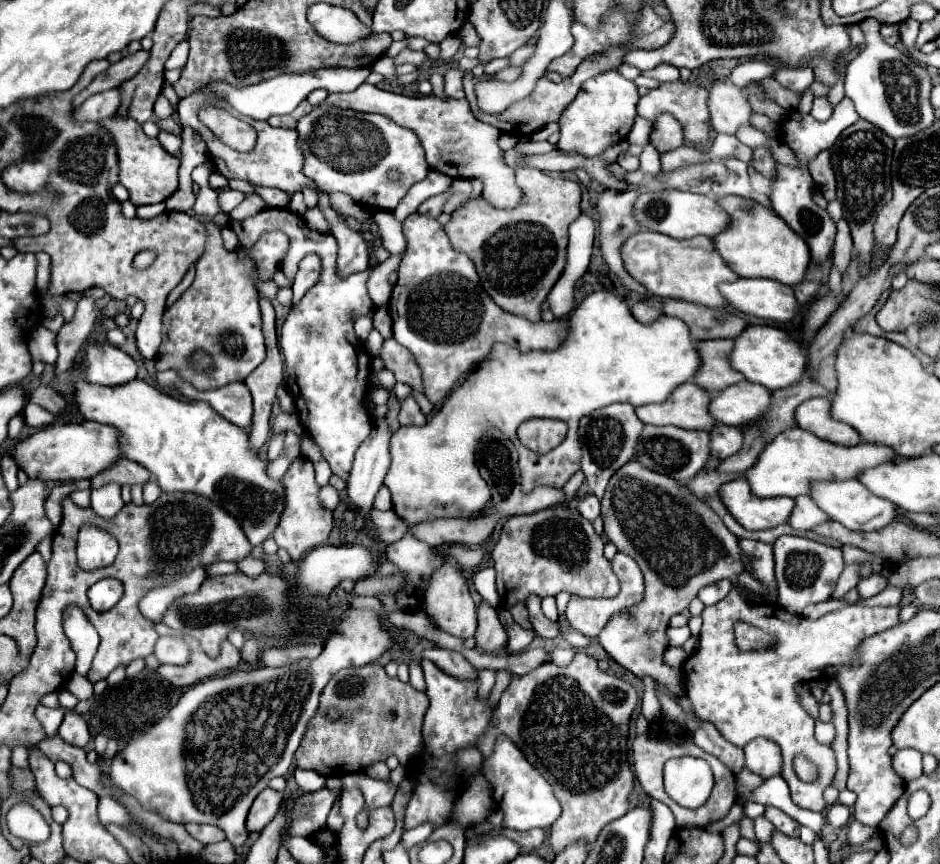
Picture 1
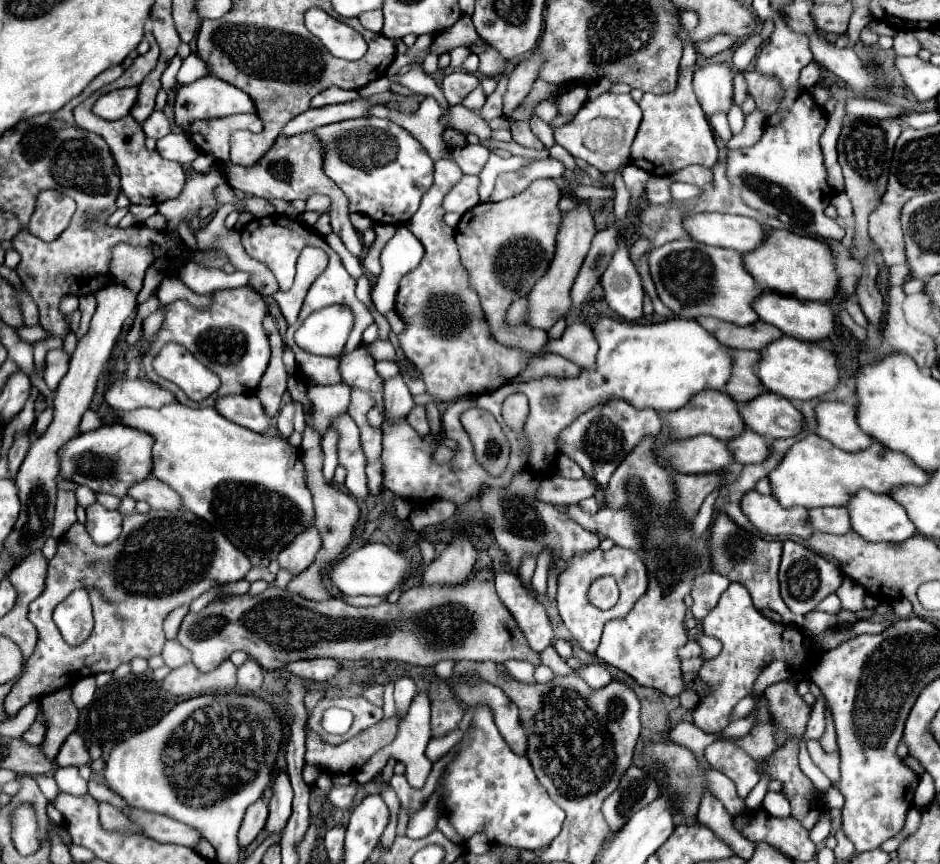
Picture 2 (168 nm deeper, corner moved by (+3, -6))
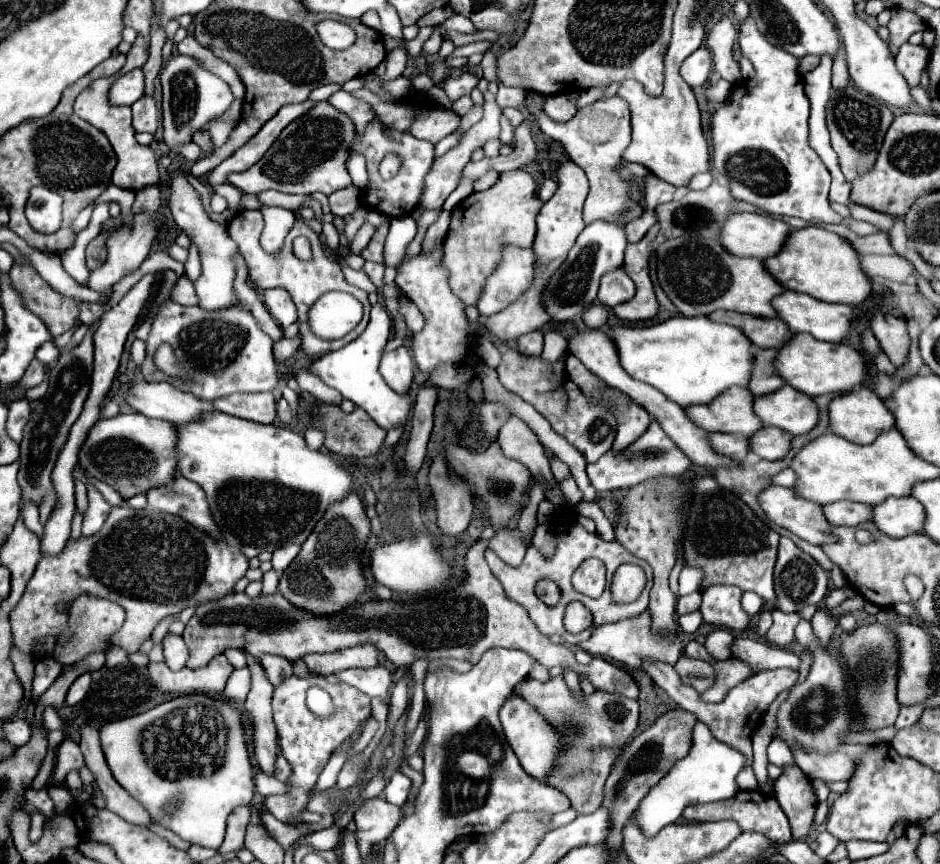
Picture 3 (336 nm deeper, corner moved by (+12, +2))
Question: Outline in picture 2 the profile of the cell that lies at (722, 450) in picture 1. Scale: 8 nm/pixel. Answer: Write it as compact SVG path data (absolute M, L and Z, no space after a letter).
M745 430L735 440L729 440L727 448L733 454L733 460L739 462L739 464L763 462L767 458L767 454L769 454L765 438L755 434L755 432L751 432L751 430Z

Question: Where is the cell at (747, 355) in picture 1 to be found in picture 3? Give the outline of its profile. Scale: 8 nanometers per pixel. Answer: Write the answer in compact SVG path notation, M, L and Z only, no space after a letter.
M794 334L790 342L786 342L778 350L776 358L776 370L778 374L796 390L808 394L808 396L820 396L830 392L848 392L856 386L862 386L866 382L868 370L864 356L846 346L846 344L832 344L812 338L810 334Z

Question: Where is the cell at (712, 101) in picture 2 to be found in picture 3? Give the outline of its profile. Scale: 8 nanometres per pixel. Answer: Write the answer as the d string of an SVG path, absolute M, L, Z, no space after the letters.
M706 46L698 48L696 52L692 52L682 62L682 68L680 68L682 78L690 86L702 86L710 78L710 72L712 72L712 56L710 56L710 52L708 52Z

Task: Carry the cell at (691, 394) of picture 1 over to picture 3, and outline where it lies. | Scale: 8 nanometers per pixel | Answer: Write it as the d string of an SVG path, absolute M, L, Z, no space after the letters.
M728 388L710 404L688 406L686 414L708 432L728 432L752 438L764 424L754 414L754 396L748 388Z

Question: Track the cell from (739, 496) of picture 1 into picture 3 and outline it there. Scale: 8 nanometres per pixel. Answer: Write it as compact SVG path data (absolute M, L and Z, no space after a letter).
M772 486L766 488L758 500L774 524L794 532L802 540L816 546L836 540L832 536L832 524L826 520L822 506L796 496L794 488Z

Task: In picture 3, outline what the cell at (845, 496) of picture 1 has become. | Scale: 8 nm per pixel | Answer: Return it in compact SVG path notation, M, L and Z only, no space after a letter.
M886 498L882 504L874 506L874 518L876 526L894 538L904 538L908 534L920 534L924 532L924 506L908 498Z

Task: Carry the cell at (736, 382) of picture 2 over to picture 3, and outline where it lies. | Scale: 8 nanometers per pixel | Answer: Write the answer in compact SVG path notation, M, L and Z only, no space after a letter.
M758 350L754 358L754 372L752 380L748 384L750 392L754 396L764 396L780 390L786 382L782 376L778 376L774 368L774 358L778 356L778 350Z

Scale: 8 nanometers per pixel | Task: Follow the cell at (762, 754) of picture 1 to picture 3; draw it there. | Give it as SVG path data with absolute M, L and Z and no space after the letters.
M784 768L784 774L774 780L774 798L790 820L792 840L804 840L814 822L818 798L810 786L808 776L796 768Z

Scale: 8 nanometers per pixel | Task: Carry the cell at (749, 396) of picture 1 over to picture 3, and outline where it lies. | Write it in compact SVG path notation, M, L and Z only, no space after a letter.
M788 384L770 396L758 396L754 412L764 426L778 426L790 434L810 432L820 418L814 398Z

